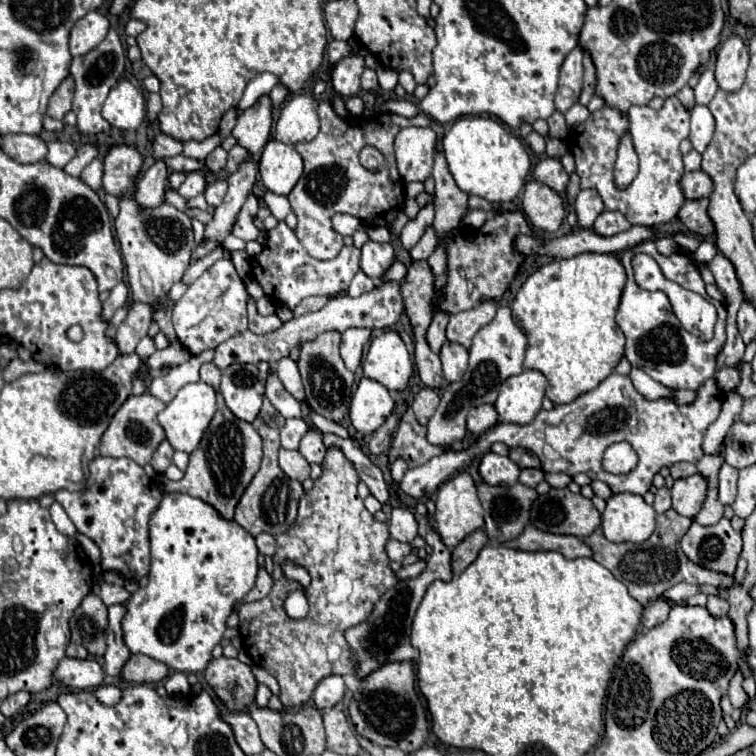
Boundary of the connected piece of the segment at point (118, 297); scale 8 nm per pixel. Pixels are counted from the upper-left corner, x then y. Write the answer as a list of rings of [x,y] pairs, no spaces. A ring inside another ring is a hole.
[[[121,282],[121,284],[117,284],[113,290],[111,290],[111,296],[103,302],[103,320],[111,320],[111,316],[115,314],[115,310],[119,308],[119,306],[123,306],[125,302],[127,302],[127,298],[129,298],[129,288],[127,288],[127,284],[125,282]]]

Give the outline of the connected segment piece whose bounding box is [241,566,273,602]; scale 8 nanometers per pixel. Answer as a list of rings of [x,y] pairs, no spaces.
[[[261,566],[259,568],[259,574],[257,574],[257,584],[255,584],[255,588],[249,592],[249,596],[245,596],[241,602],[253,602],[253,600],[261,600],[263,596],[267,596],[269,594],[269,590],[271,590],[271,586],[273,586],[273,580],[271,580],[271,576],[269,576],[269,572],[265,570],[265,566]]]

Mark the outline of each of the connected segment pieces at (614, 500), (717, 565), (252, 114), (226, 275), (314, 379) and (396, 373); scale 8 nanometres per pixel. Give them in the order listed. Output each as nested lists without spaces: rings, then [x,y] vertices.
[[[621,492],[607,500],[601,528],[611,542],[643,542],[653,534],[657,512],[637,494]]]
[[[727,518],[713,526],[691,524],[681,538],[681,548],[689,560],[715,572],[735,572],[741,554],[741,534],[735,532]]]
[[[265,94],[257,100],[257,104],[243,110],[243,114],[237,120],[237,126],[231,132],[237,138],[237,144],[247,148],[251,154],[259,156],[269,140],[271,122],[273,122],[271,110],[273,110],[271,98]]]
[[[217,260],[193,284],[189,284],[187,292],[173,308],[173,328],[179,342],[189,348],[189,352],[201,354],[207,348],[217,348],[237,332],[247,330],[247,300],[249,294],[235,272],[233,260]]]
[[[335,330],[321,332],[315,340],[303,342],[299,346],[299,360],[297,360],[303,386],[305,386],[305,394],[307,394],[307,404],[313,410],[317,410],[321,416],[333,422],[343,420],[347,406],[351,402],[351,390],[355,382],[355,374],[347,370],[347,366],[343,364],[339,356],[339,342],[341,342],[341,332],[335,332]]]
[[[389,330],[377,336],[361,364],[367,378],[377,380],[389,392],[401,392],[413,374],[411,356],[397,332]]]

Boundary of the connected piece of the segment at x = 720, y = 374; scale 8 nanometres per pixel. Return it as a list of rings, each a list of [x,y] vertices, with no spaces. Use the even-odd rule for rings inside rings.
[[[719,366],[717,374],[715,374],[715,380],[717,380],[717,384],[719,384],[719,388],[723,392],[731,392],[737,386],[737,382],[739,382],[739,374],[737,374],[735,368]]]

